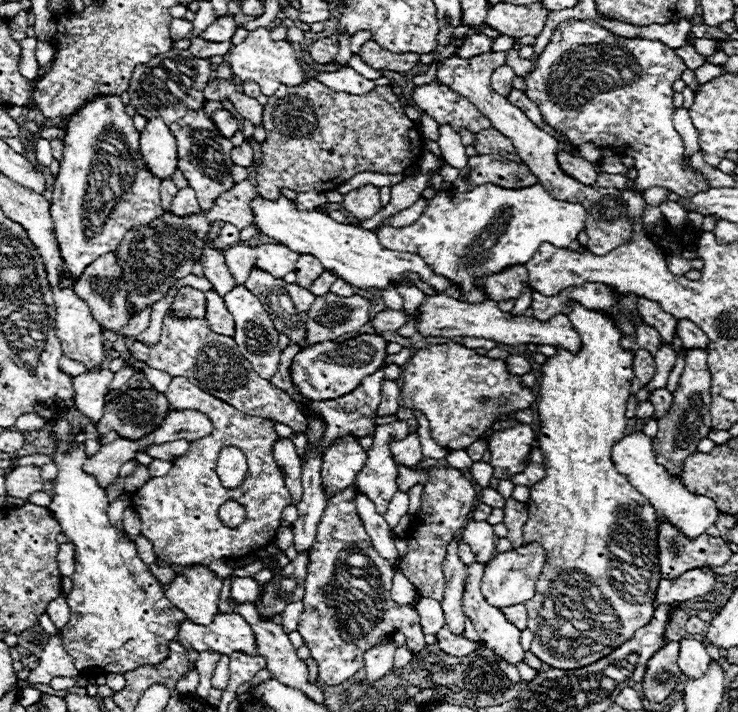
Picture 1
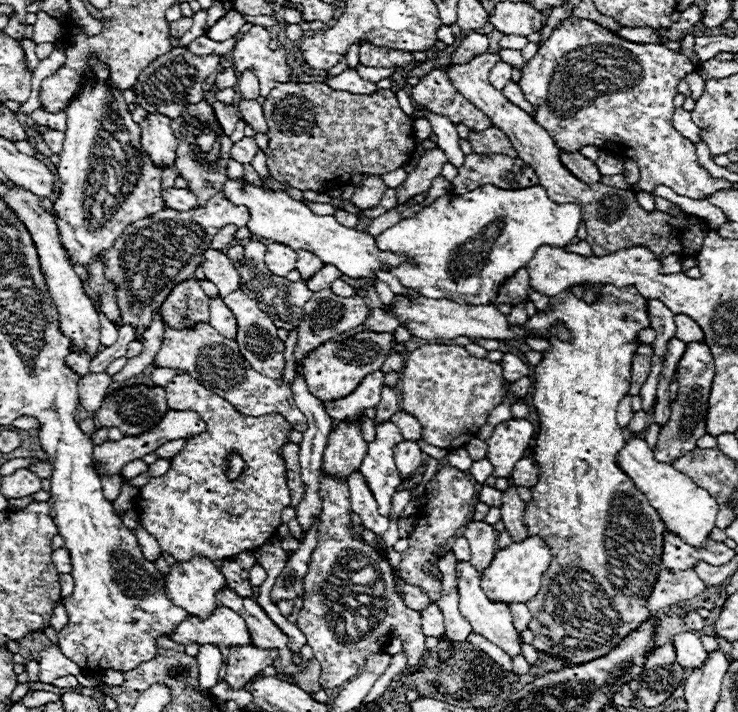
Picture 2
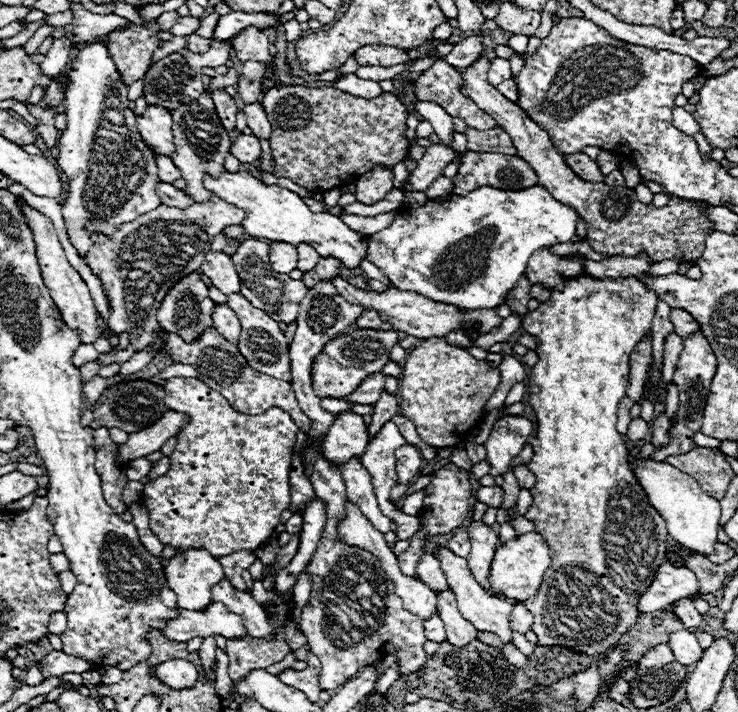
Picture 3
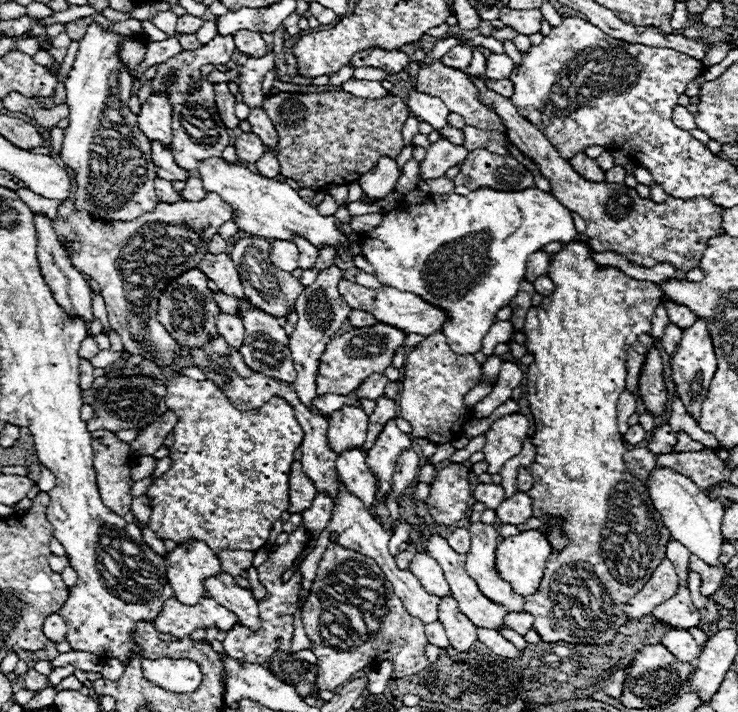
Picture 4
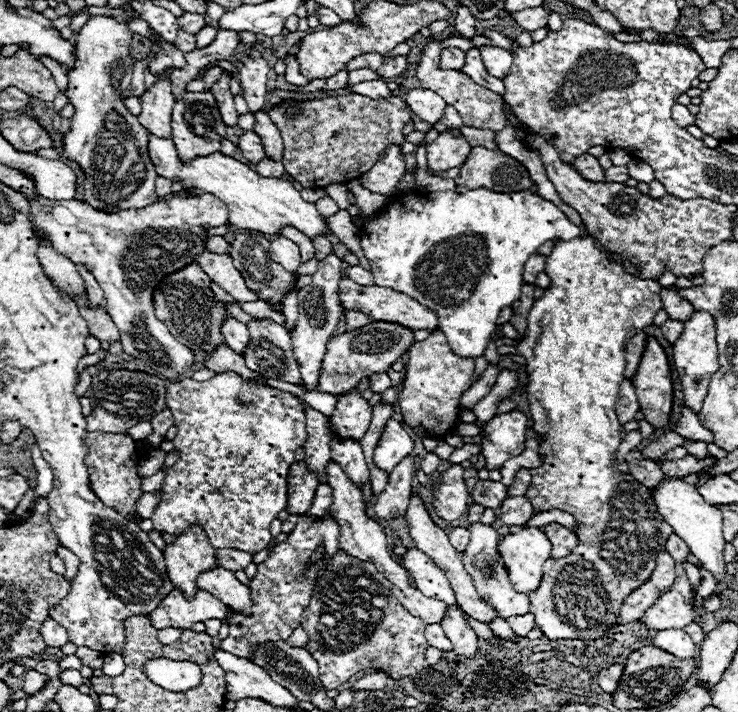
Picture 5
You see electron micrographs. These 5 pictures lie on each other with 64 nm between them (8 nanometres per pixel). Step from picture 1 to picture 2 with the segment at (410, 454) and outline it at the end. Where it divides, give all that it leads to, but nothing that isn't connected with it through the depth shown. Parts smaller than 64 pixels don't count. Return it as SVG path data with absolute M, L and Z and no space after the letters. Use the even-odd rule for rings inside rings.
M404 440L394 448L394 458L402 478L410 478L422 466L422 450L416 442Z

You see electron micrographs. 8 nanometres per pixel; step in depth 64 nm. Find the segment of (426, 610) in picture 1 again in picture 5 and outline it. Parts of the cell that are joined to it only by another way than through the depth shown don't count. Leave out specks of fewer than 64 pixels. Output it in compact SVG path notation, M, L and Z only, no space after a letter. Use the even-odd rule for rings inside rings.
M428 624L424 636L426 636L426 642L428 642L430 646L434 646L434 648L438 648L438 650L442 650L442 652L450 652L450 650L452 650L452 644L450 644L450 640L446 638L446 634L444 634L444 630L442 630L440 624Z

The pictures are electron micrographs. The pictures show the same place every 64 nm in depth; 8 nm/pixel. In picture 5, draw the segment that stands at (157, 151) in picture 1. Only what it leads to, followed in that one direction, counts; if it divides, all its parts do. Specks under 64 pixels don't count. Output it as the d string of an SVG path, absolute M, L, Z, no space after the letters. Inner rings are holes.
M156 76L156 82L140 96L142 112L138 122L154 136L168 138L172 134L172 108L174 108L174 94L170 90L170 78Z

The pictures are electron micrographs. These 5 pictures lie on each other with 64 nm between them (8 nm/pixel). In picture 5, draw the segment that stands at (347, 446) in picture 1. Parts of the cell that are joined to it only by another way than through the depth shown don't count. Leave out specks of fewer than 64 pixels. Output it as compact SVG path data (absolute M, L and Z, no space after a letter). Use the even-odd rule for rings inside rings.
M348 390L336 402L332 412L332 426L342 438L356 438L360 440L368 428L372 416L372 406L368 400L362 398L358 390Z

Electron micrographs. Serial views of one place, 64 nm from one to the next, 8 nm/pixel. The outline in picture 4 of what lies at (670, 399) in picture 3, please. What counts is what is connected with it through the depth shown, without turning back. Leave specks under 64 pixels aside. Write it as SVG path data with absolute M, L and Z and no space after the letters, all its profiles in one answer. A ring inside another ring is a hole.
M674 398L672 404L670 404L668 424L670 424L670 428L672 428L674 432L686 432L686 434L690 434L696 442L704 444L706 448L716 448L716 446L718 446L718 440L716 440L712 434L706 434L706 432L698 426L698 422L694 420L694 416L684 410L684 404L682 404L678 398Z

